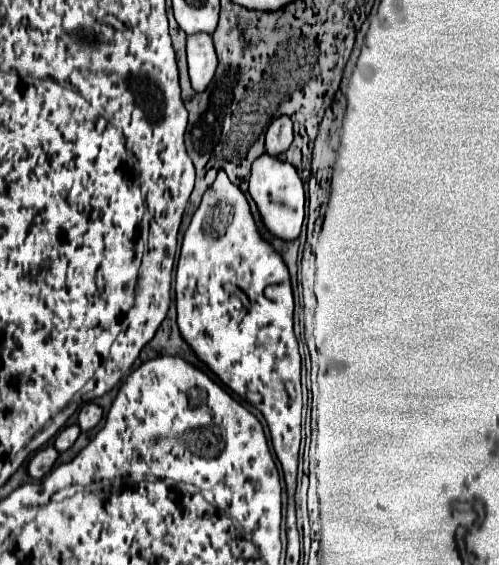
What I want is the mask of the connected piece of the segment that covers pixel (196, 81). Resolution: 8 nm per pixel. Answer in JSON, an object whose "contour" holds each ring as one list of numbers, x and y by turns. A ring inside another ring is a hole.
{"contour":[[202,32,190,34,186,38,186,52,188,52,188,72,190,72,192,88,196,92,202,92,214,78,214,70,218,64,212,36]]}

